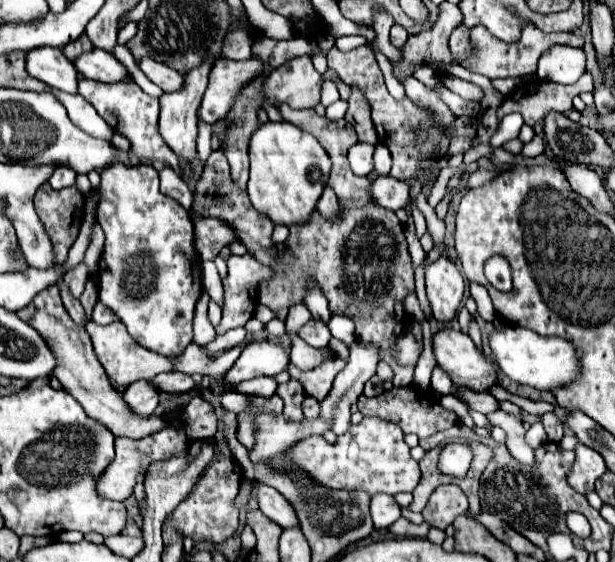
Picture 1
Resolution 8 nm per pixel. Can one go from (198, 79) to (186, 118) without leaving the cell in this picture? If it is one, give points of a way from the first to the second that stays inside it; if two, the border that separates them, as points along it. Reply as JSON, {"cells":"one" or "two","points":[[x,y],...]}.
{"cells":"one","points":[[189,100]]}

